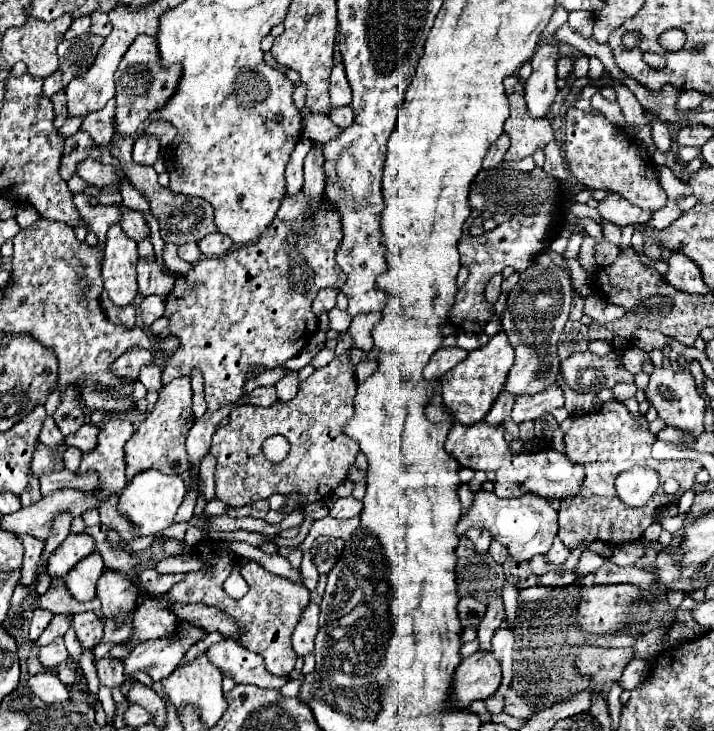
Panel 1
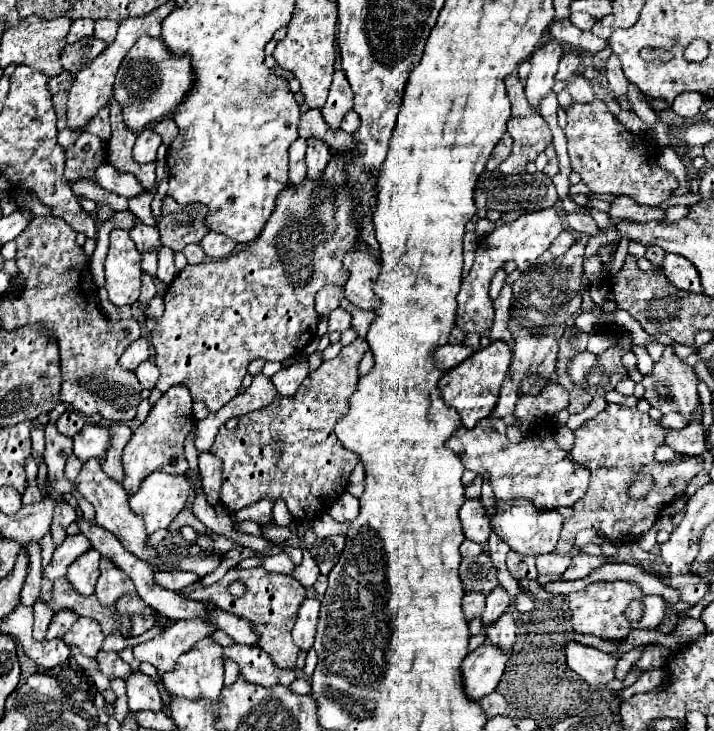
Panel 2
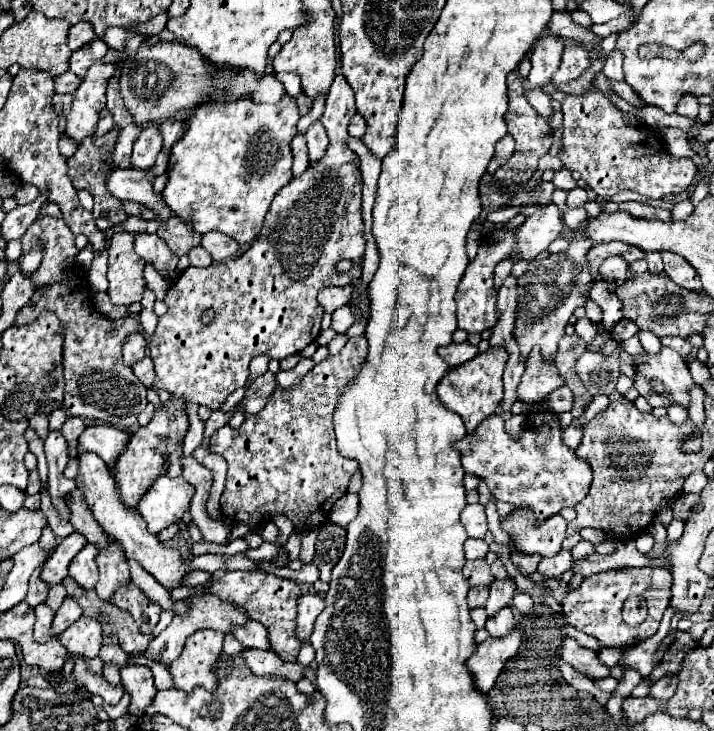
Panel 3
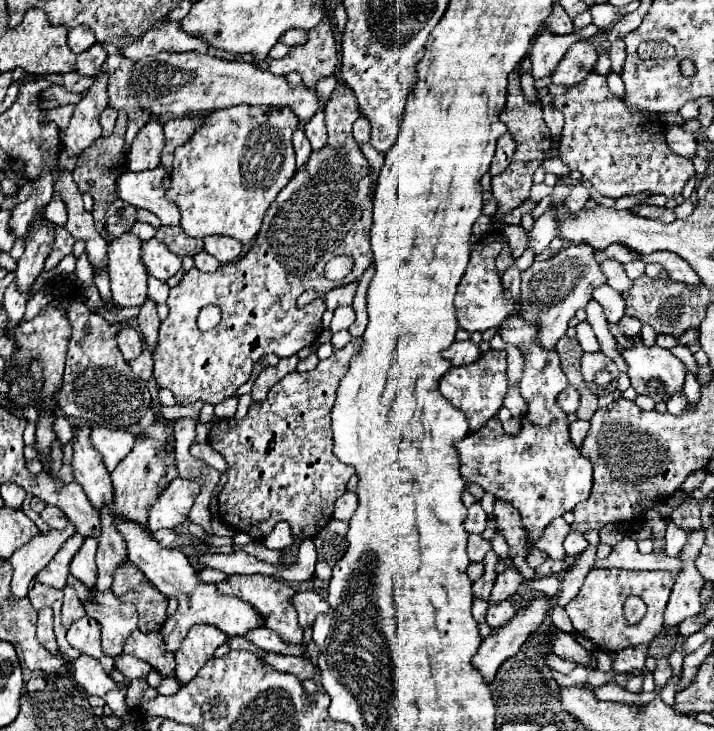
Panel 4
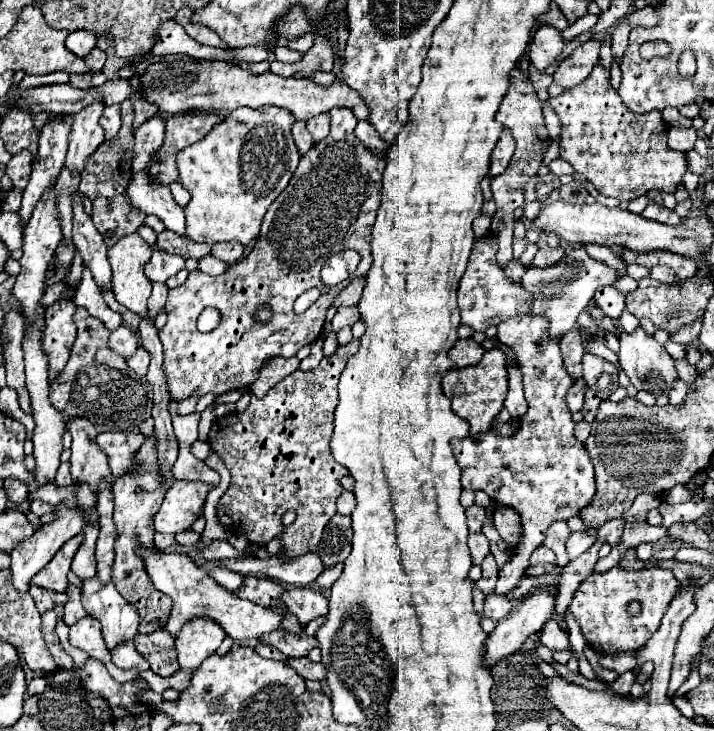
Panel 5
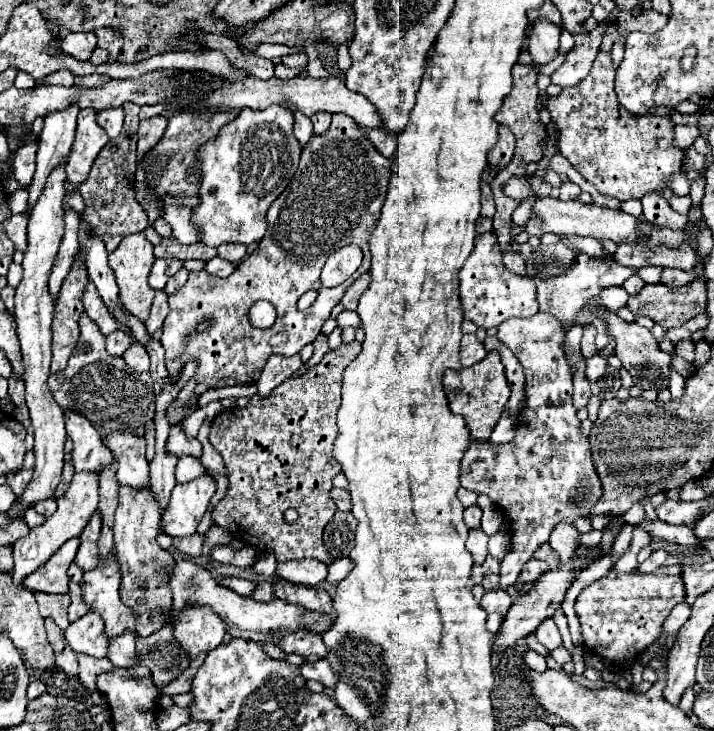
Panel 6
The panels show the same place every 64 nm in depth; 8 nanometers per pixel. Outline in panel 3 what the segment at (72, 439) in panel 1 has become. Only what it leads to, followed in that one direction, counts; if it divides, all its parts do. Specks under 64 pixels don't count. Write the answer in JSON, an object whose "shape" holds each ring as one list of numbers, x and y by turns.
{"shape":[[88,426,78,438,78,454,80,452,94,452,98,454,106,464,112,464,116,456,120,456,126,450,126,444,130,440,128,432,122,432,114,426]]}

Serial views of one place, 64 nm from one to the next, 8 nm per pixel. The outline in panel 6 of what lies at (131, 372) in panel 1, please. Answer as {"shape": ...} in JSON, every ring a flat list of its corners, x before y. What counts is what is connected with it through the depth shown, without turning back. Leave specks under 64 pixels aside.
{"shape":[[116,330,106,338,106,350,114,356,122,356,122,352,126,352,130,346,132,346,132,336,124,330]]}

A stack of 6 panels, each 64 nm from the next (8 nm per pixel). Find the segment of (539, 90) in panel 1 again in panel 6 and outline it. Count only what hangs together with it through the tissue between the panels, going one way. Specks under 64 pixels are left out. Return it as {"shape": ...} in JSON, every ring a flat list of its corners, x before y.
{"shape":[[536,20,528,38,528,52,536,66,544,66,558,54,560,48,560,26,548,20]]}

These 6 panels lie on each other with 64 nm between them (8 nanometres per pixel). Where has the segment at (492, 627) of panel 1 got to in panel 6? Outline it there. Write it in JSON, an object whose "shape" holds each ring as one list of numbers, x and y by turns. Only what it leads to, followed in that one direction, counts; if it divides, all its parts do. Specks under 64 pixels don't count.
{"shape":[[546,312,536,316,506,320,498,326,498,340,504,342,520,360,526,376,526,410,518,416,518,430,512,442,492,444,490,440,470,440,468,450,460,462,460,484,466,490,486,494,512,520,512,548,500,562,500,588,508,590,518,582,518,574,532,558,534,550,548,542,552,528,560,522,572,524,580,516,588,516,590,508,602,496,600,480,590,458,590,444,580,434,580,420,572,406,572,372,568,368,562,342,564,328]]}

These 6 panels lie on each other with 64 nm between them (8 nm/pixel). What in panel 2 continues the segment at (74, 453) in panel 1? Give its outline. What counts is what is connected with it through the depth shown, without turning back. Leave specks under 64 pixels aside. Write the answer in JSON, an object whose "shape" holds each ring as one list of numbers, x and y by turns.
{"shape":[[76,454,68,456,68,460,66,460,66,472,64,474,68,476,68,480,74,480,78,476,80,468,82,468,82,462,76,458]]}

